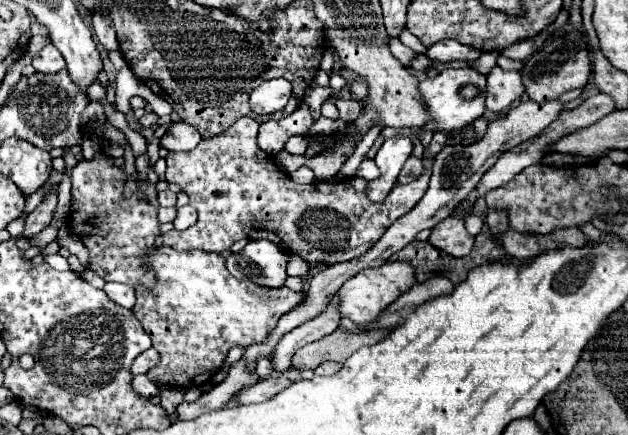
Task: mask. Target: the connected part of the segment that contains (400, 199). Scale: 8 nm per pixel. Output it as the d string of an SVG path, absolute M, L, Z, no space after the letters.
M241 118L233 126L229 126L221 136L213 136L209 140L201 140L199 146L191 152L169 152L167 154L167 182L175 182L189 196L189 204L197 208L199 220L187 230L171 230L163 234L163 244L173 246L177 250L207 250L207 252L223 252L229 250L235 240L241 240L243 234L251 240L271 240L273 244L281 244L283 250L291 254L299 254L311 266L325 262L337 264L347 262L351 258L359 258L367 252L367 246L373 246L385 230L403 214L407 214L427 192L429 174L432 172L432 159L424 159L425 170L409 184L395 184L389 196L381 204L371 204L367 196L367 180L351 178L339 182L311 182L297 184L293 182L281 168L277 168L275 160L261 152L257 146L257 130L259 124L253 118Z

